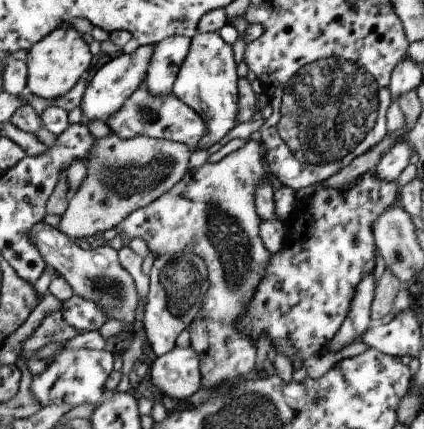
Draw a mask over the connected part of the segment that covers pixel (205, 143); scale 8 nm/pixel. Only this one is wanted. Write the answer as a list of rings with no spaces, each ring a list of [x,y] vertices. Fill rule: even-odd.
[[[208,32],[198,35],[192,39],[191,51],[188,59],[185,59],[184,65],[179,73],[176,83],[174,84],[174,95],[188,104],[194,111],[204,117],[205,125],[207,125],[207,135],[199,141],[199,145],[191,148],[194,150],[206,150],[213,147],[215,143],[221,141],[233,127],[239,123],[240,113],[240,75],[238,72],[237,61],[233,57],[233,47],[219,35],[218,32]]]

